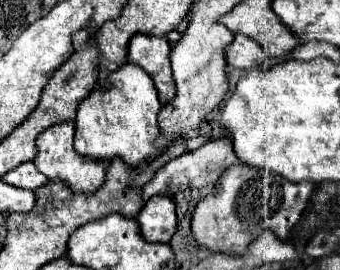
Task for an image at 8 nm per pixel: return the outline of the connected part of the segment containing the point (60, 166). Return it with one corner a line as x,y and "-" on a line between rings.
73,121
57,123
57,125
45,129
37,137
37,157
33,159
33,163
49,179
61,179
61,181
69,183
69,187
73,191
91,193
91,191
95,191
95,189
99,189
103,185
103,181
105,181
105,165
95,163
95,159
83,159
83,155
77,155
77,151
73,149
73,131
75,131

